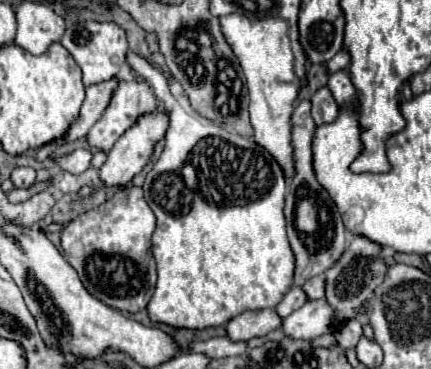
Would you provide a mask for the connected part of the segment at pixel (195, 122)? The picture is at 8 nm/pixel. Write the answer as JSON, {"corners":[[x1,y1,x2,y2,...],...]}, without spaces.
{"corners":[[130,52,128,54,128,62,130,62,130,66,138,74,142,74,146,78,148,84,152,84,156,96,164,102,164,106,170,112,170,126,168,126,168,132,166,132,164,152,158,158,158,162,154,164,154,168,148,172,146,182,144,182,144,198,146,198,148,206,152,208,152,212,158,218,158,228,156,228,156,232,152,236,152,254,156,256,154,260,158,262,158,284,156,284,156,290,154,290,150,302,148,302,148,316,150,316,150,320,152,322,162,322,162,324,168,324,168,326,174,326,174,328,210,328,210,326,224,326,230,318,234,318,234,316,238,316,238,314,242,314,246,310,262,310,262,308,278,306,278,302,284,298,284,294,292,288,294,268,296,268,296,258,294,258,294,252,292,252,292,248,288,244,288,238,286,238,286,220,284,220,284,212,282,212,284,196,286,196,284,170,274,160,274,156,266,148,256,144,254,140,244,138,238,132,224,130,224,128,212,124,210,120,200,118,200,116,196,116,192,112,186,112,178,104,178,100,170,94,168,80,164,78,164,74,158,72,144,58,140,58,138,54]]}

